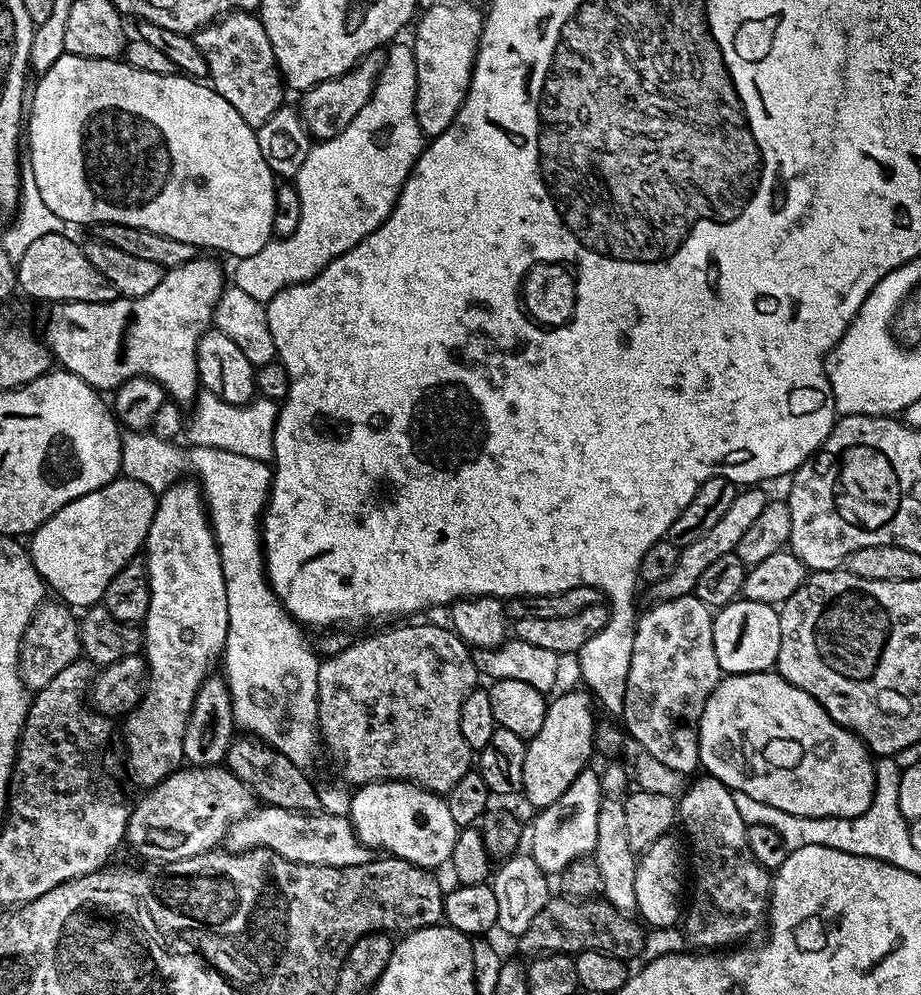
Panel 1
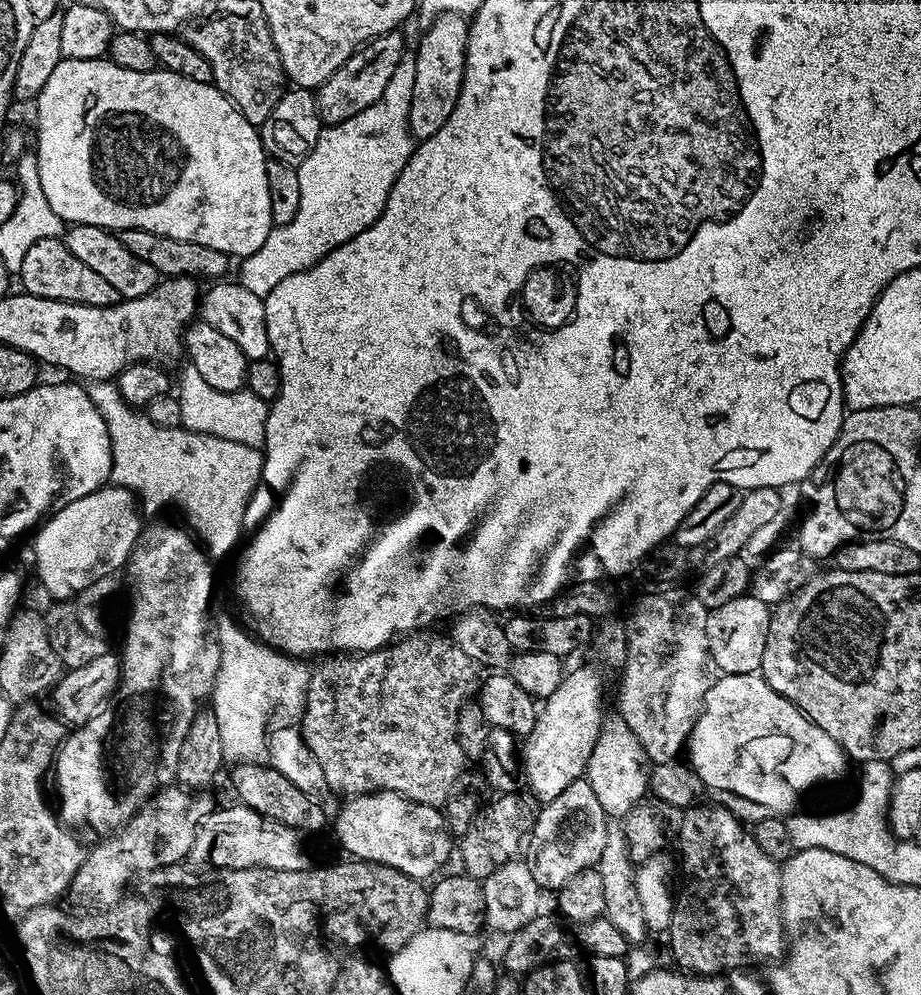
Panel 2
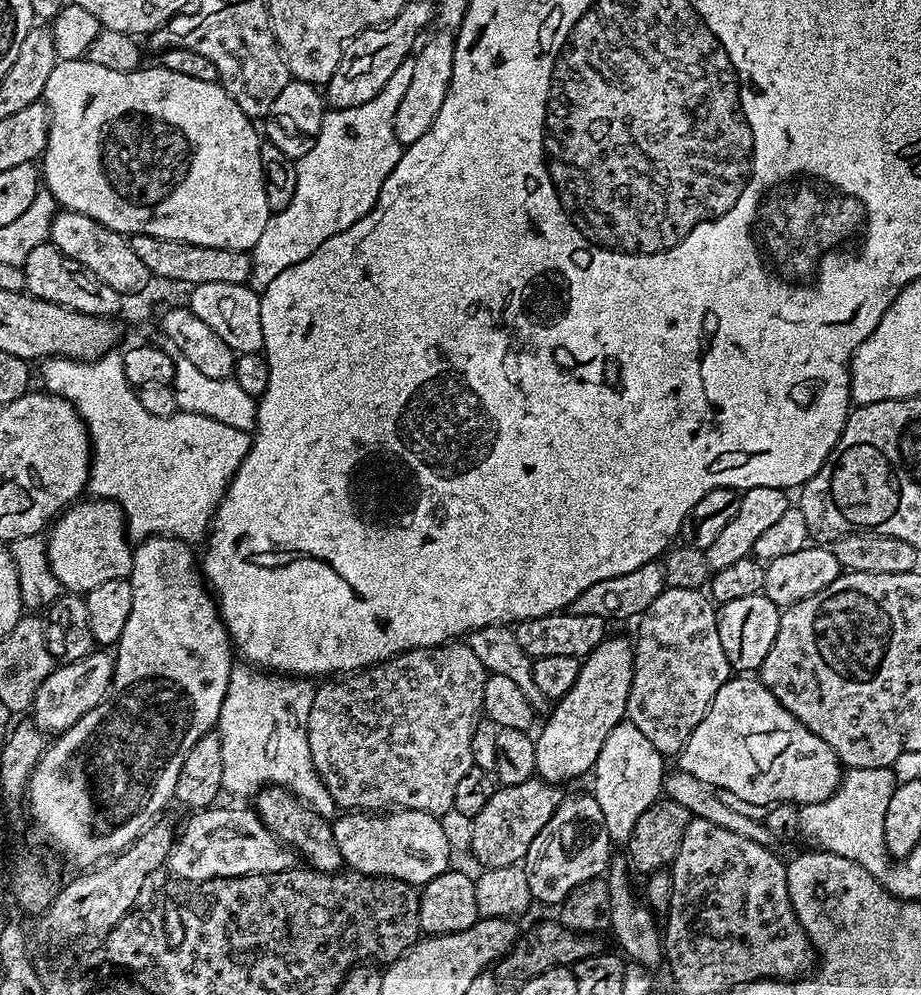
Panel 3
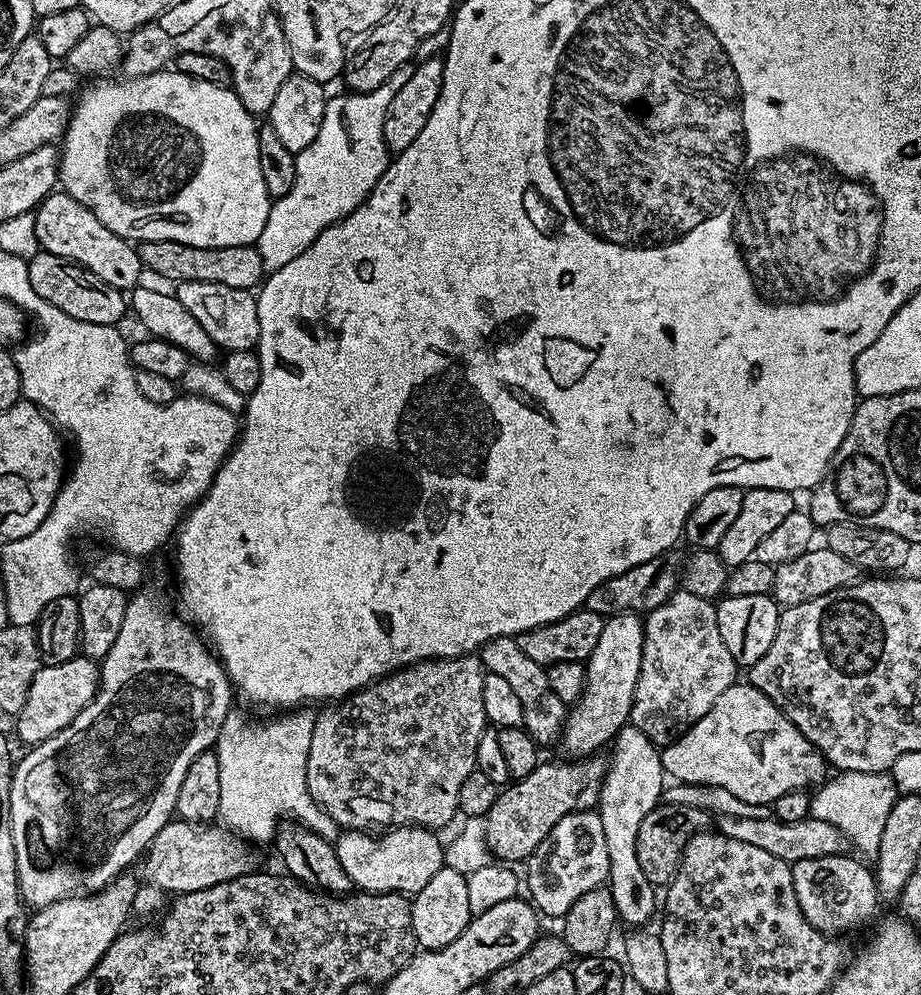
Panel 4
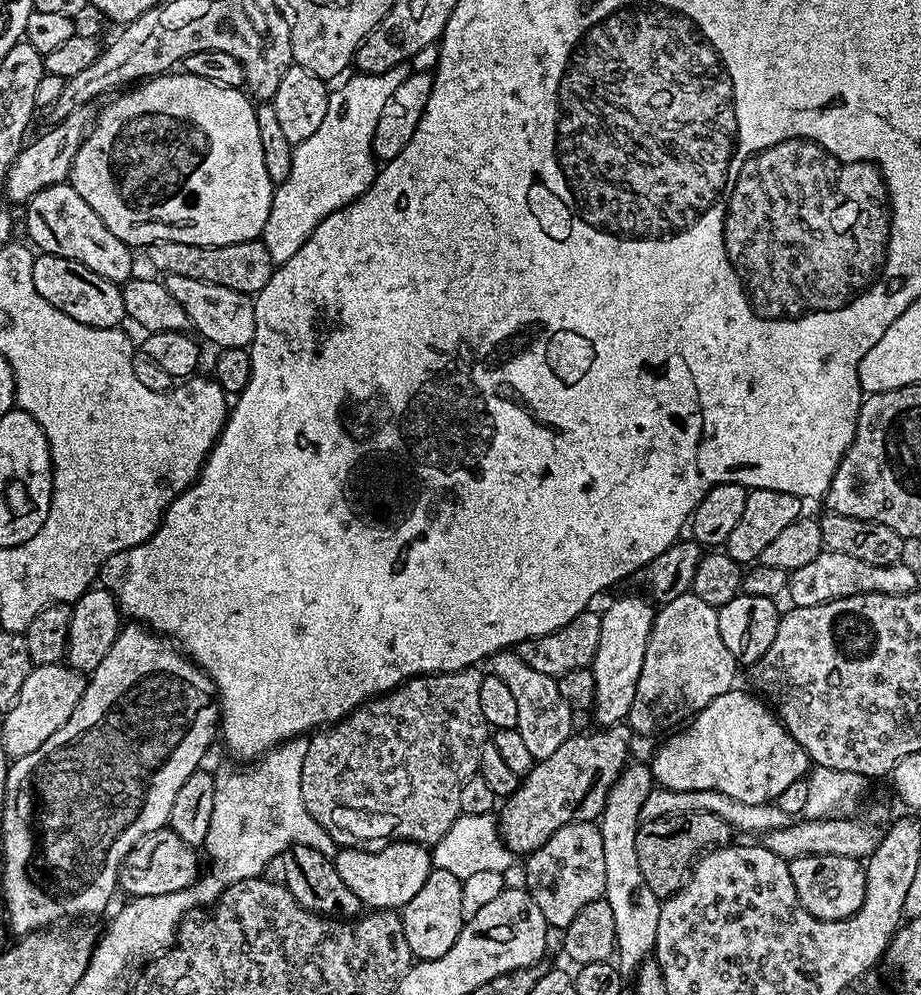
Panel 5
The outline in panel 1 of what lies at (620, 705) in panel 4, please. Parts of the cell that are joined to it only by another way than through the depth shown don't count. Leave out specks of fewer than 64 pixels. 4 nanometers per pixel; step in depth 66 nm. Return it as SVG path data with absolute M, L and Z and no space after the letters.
M581 691L553 695L548 700L546 718L542 718L542 730L527 741L522 796L533 804L533 809L539 810L558 802L558 798L566 794L566 786L578 778L583 768L589 767L591 760L588 759L594 756L598 720L592 717L593 697L587 691Z

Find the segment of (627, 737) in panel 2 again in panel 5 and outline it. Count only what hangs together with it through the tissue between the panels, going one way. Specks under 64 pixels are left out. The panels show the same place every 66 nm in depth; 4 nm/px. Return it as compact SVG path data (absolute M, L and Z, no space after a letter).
M633 763L620 773L607 795L607 804L599 821L602 854L605 855L606 886L604 899L613 911L616 958L621 975L633 975L655 949L661 899L654 894L639 869L637 830L642 822L641 808L654 787L651 767Z

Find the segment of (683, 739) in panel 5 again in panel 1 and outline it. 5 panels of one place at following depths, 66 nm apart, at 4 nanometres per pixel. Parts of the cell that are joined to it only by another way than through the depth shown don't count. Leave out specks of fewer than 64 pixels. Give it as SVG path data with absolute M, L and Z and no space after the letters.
M775 670L747 672L741 676L728 674L721 679L720 685L710 694L710 698L702 710L700 762L707 775L718 778L727 788L732 789L733 793L748 794L752 798L758 798L758 802L766 802L766 806L775 806L778 810L786 810L786 814L798 814L802 818L854 818L865 812L874 798L876 766L873 753L868 751L867 746L853 732L836 724L834 718L830 718L830 714L826 714L824 707L810 694L806 694L806 690L798 690L798 686L786 682Z

